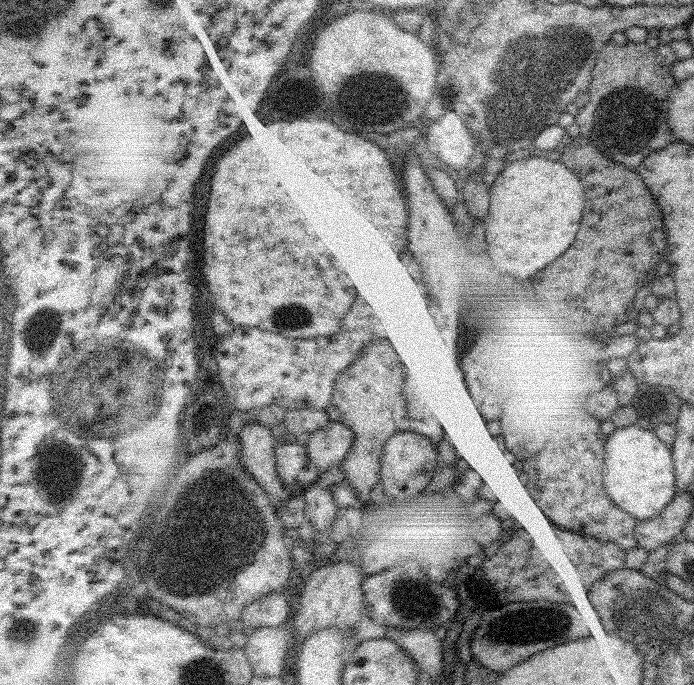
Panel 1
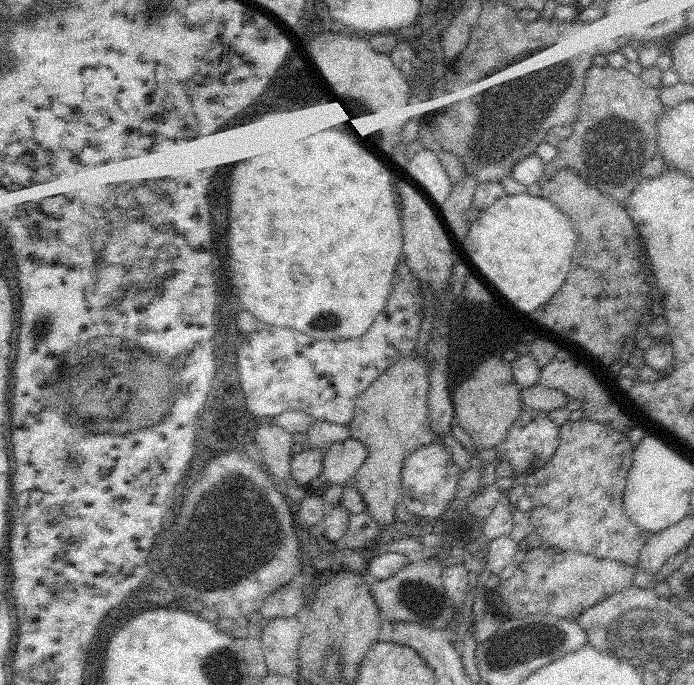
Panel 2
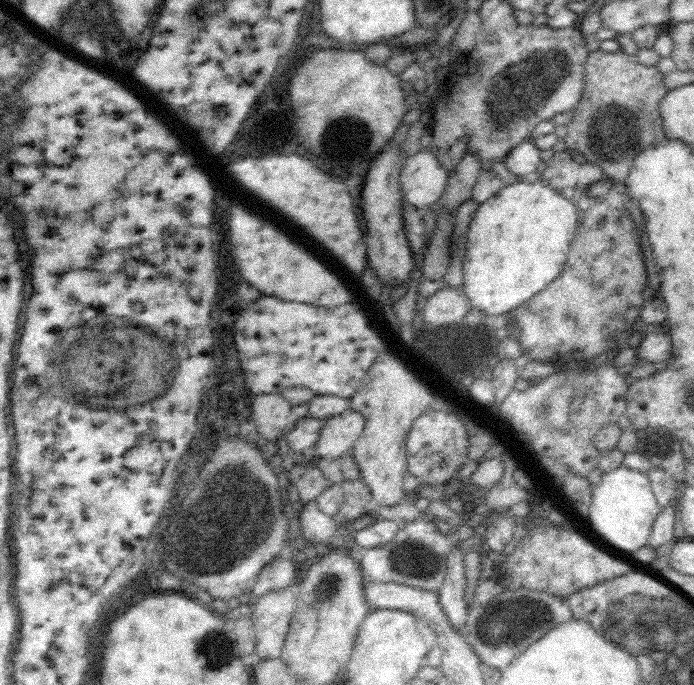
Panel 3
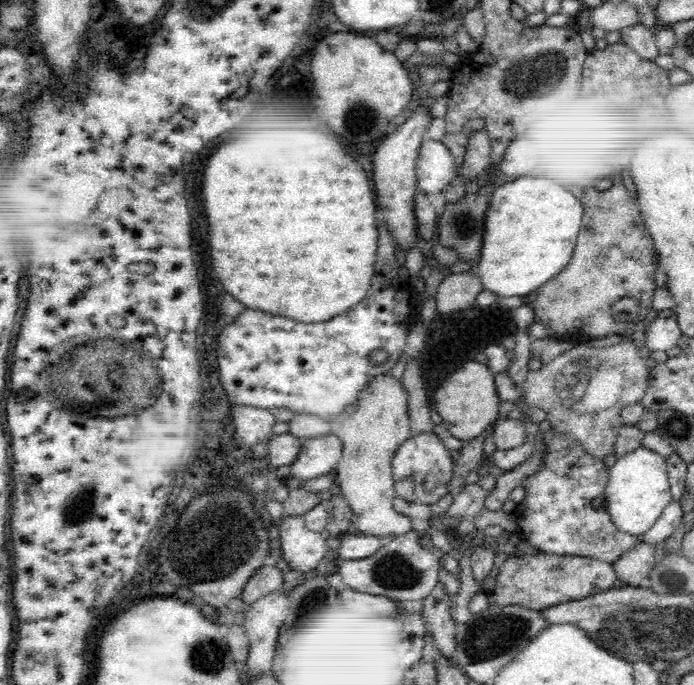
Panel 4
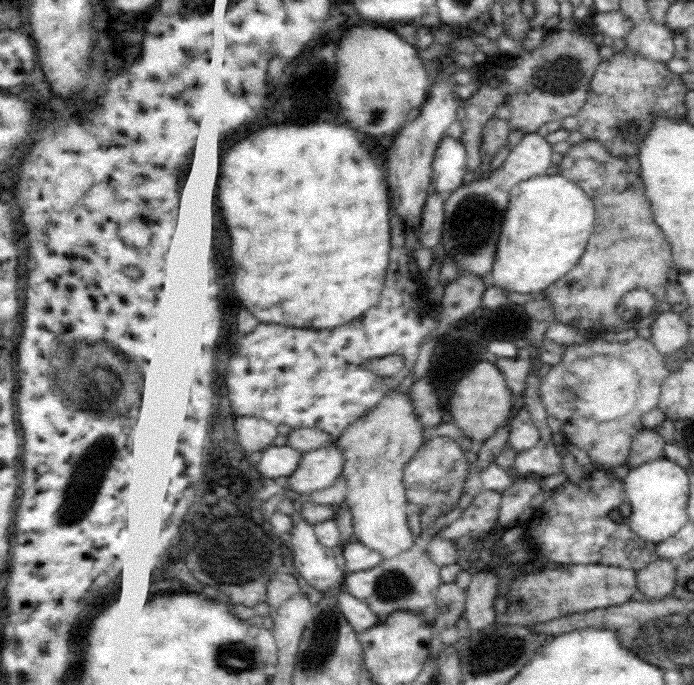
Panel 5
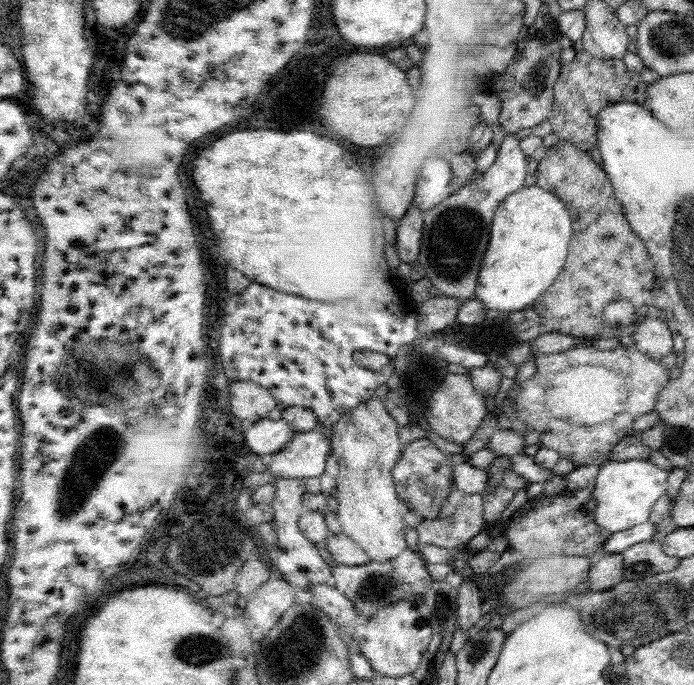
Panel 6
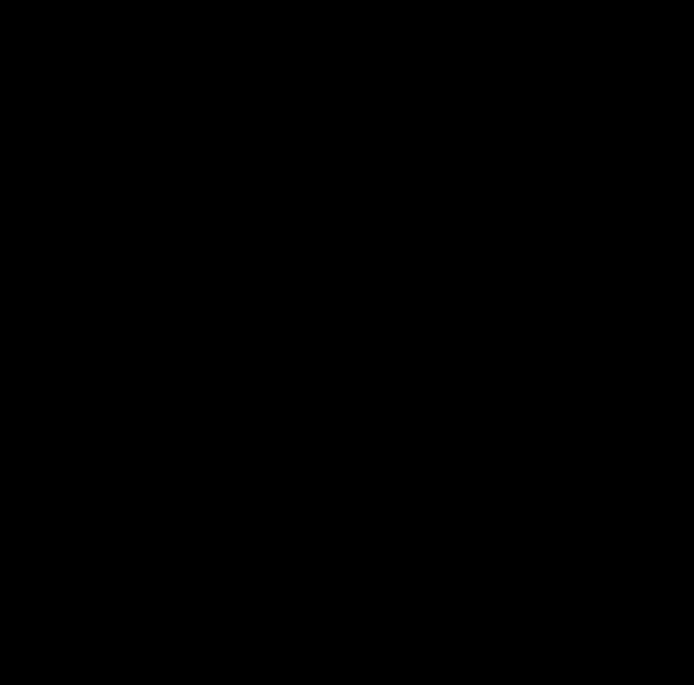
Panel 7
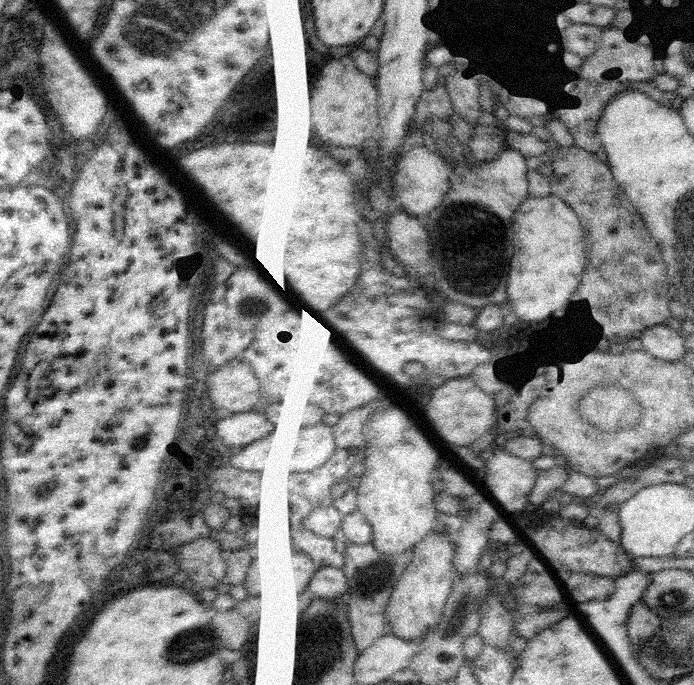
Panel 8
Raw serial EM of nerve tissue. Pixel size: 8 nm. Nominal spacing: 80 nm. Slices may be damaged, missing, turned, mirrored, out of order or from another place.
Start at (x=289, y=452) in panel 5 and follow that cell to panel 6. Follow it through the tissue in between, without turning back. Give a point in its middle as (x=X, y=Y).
(x=269, y=436)

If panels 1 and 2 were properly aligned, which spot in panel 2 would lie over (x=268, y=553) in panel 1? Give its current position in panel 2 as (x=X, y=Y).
(x=287, y=549)

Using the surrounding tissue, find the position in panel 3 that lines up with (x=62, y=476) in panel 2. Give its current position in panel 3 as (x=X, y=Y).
(x=60, y=456)

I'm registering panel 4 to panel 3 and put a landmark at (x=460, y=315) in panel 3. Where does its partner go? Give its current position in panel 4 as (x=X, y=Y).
(x=476, y=296)

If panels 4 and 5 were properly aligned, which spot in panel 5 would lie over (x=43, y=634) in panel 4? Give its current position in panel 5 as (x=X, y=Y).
(x=30, y=622)

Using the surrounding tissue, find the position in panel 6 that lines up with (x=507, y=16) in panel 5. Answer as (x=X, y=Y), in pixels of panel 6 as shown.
(x=492, y=24)

